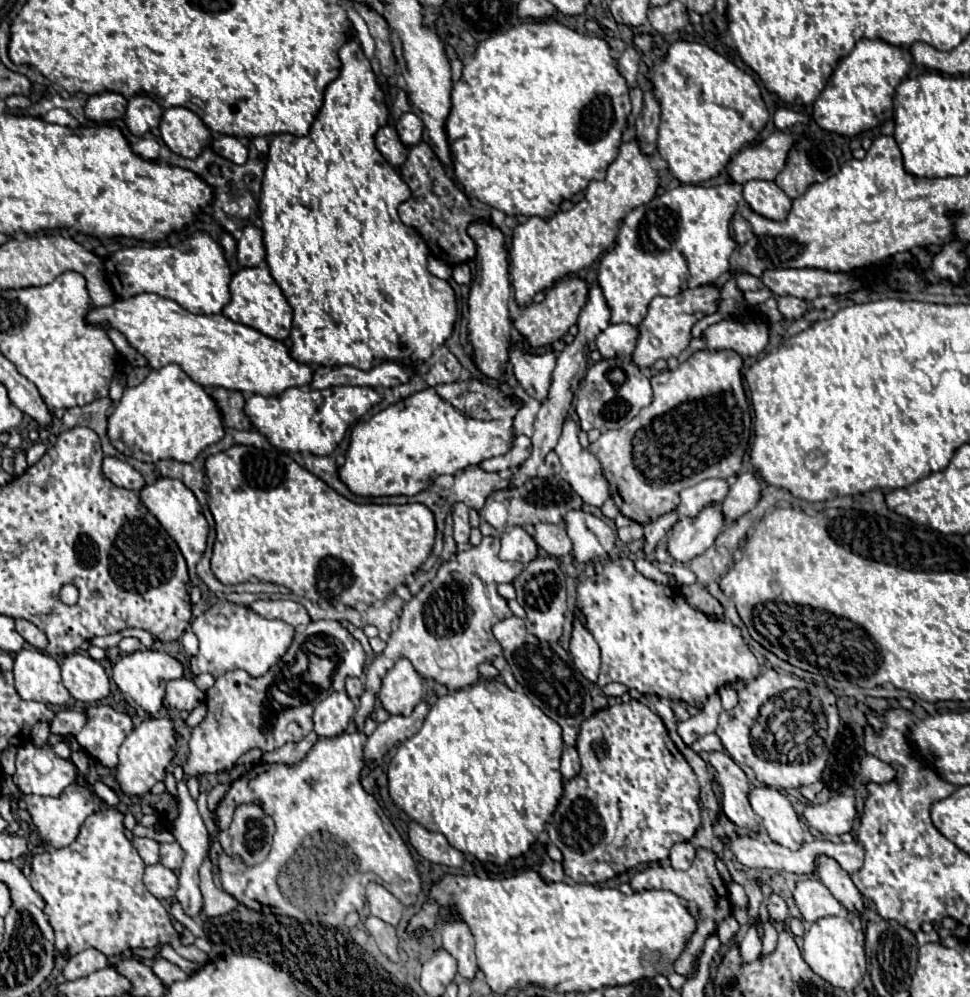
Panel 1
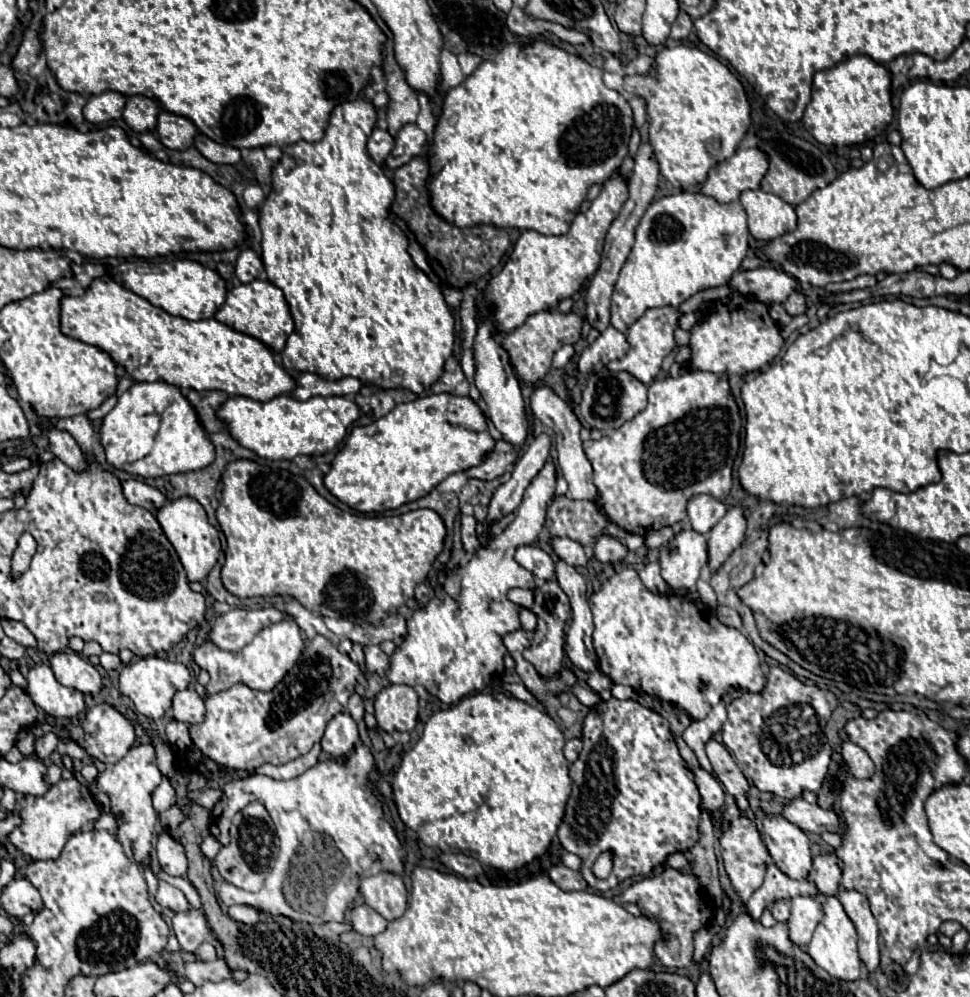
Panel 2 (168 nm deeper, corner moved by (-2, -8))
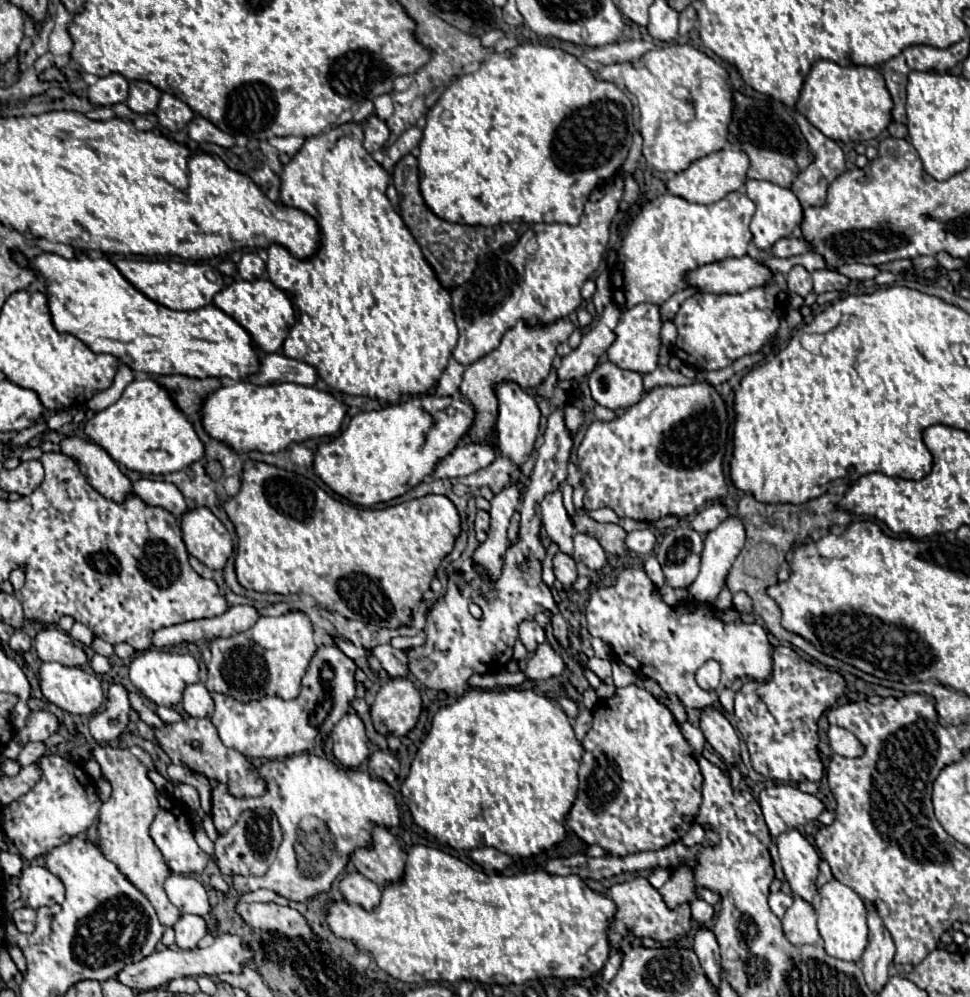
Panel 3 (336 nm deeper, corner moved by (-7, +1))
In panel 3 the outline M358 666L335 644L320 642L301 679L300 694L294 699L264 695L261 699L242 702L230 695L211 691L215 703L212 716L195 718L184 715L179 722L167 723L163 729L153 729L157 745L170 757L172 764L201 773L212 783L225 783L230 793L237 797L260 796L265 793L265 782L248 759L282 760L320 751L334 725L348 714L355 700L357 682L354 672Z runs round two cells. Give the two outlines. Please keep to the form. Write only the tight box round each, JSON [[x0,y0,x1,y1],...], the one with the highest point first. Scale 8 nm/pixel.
[[209,642,358,760],[153,715,265,797]]

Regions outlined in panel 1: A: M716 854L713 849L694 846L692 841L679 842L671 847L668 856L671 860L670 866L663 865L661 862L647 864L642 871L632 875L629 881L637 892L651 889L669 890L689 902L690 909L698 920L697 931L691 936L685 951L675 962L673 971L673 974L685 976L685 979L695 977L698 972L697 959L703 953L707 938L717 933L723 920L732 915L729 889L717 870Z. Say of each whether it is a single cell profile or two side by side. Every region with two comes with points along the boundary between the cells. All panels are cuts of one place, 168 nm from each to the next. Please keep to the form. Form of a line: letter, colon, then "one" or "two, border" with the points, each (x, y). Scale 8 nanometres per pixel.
A: two, border (696, 847), (689, 867), (680, 870), (670, 866)

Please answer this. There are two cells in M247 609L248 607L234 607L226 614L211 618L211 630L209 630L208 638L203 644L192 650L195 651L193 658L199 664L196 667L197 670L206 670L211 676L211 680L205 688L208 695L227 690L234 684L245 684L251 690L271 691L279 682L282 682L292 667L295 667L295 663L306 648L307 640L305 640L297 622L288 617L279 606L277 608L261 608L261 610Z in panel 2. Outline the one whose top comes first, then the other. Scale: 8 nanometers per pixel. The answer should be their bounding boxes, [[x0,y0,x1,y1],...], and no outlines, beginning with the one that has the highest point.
[[208,606,288,652],[192,617,307,695]]

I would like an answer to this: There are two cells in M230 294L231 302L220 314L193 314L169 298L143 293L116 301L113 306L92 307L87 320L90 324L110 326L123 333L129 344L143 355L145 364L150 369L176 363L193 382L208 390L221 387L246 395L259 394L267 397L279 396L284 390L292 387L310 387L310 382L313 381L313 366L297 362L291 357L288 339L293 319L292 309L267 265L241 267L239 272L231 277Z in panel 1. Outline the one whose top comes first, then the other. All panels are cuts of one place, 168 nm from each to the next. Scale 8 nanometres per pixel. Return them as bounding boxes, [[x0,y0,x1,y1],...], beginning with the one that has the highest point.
[[222,265,293,342],[87,293,313,396]]

